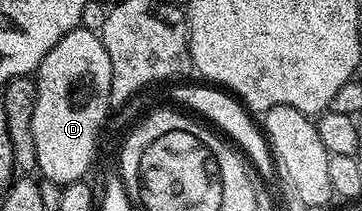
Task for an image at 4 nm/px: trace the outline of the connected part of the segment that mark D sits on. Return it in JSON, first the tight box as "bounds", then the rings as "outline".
{"bounds":[33,28,113,186],"outline":[[[76,28],[61,36],[53,48],[41,60],[34,75],[37,88],[37,104],[33,108],[33,144],[37,144],[38,173],[46,181],[59,186],[86,179],[87,169],[95,158],[95,145],[99,142],[99,129],[107,118],[111,101],[111,81],[113,68],[109,64],[109,52],[105,52],[102,37],[94,30]]]}

